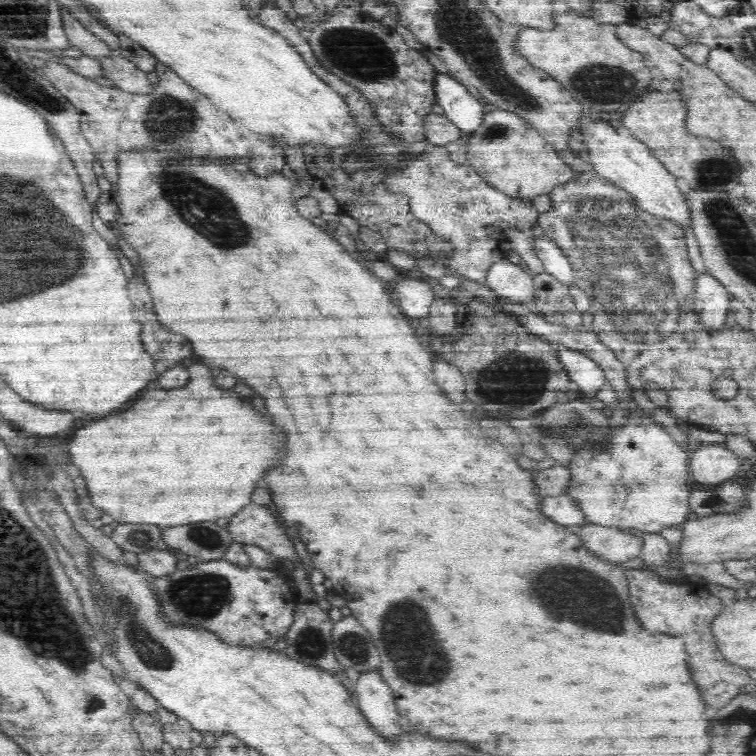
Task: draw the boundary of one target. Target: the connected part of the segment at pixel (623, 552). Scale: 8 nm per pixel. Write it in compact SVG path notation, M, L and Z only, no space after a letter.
M588 521L562 526L573 532L592 555L615 565L638 558L643 547L642 538L626 534L626 531L622 532L614 526L602 526Z

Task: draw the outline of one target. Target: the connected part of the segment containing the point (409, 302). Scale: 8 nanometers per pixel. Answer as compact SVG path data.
M412 278L396 280L396 294L402 312L412 318L427 316L435 296L430 284Z

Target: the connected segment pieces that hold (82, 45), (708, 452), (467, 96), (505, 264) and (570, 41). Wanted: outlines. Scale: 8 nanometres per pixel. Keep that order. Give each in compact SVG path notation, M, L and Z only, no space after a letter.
M64 9L63 23L71 46L76 46L84 55L101 58L117 52L111 46L108 46L104 39L98 38L91 30L82 25L76 17L70 15L66 9Z
M702 444L693 449L690 469L700 488L715 488L725 480L733 478L736 471L746 466L738 463L740 459L722 446Z
M439 73L436 77L435 86L437 104L444 109L445 115L463 132L464 138L471 137L482 126L484 113L484 104L470 93L466 85L449 74Z
M498 258L488 268L485 282L505 302L515 302L516 305L528 304L534 294L534 276L514 264L510 259Z
M575 10L553 15L553 26L548 30L521 27L512 40L512 47L532 66L556 79L588 110L619 111L643 97L653 78L641 52L628 46L616 34L604 30L593 17Z

